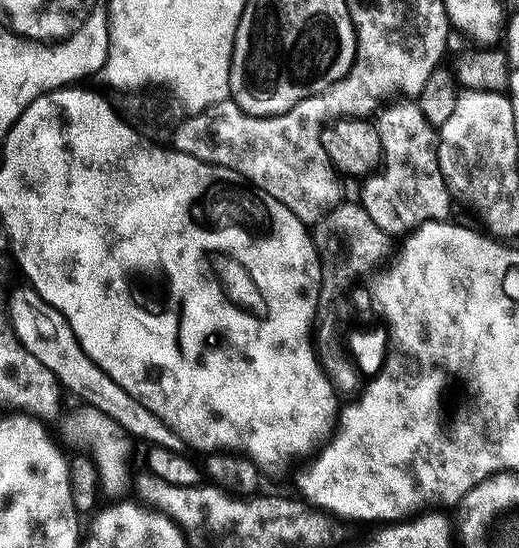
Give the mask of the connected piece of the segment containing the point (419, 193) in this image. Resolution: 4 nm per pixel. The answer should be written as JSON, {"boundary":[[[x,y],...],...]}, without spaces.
{"boundary":[[[400,100],[377,115],[382,141],[380,169],[361,183],[360,204],[386,234],[405,236],[425,222],[445,222],[451,217],[452,195],[440,172],[438,131],[420,112],[417,101]]]}

